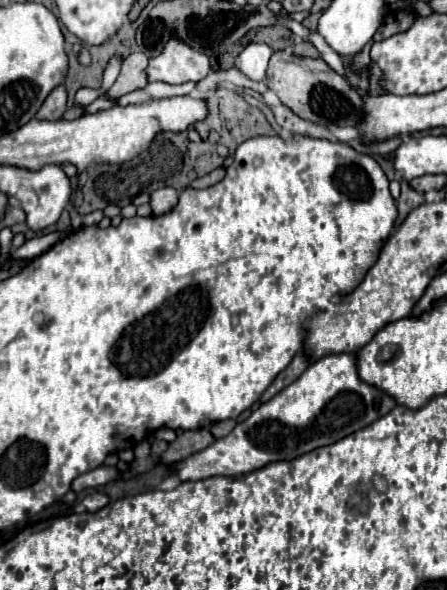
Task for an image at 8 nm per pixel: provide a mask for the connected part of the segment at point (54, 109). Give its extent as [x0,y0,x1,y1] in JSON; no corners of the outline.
[37,83,67,121]

